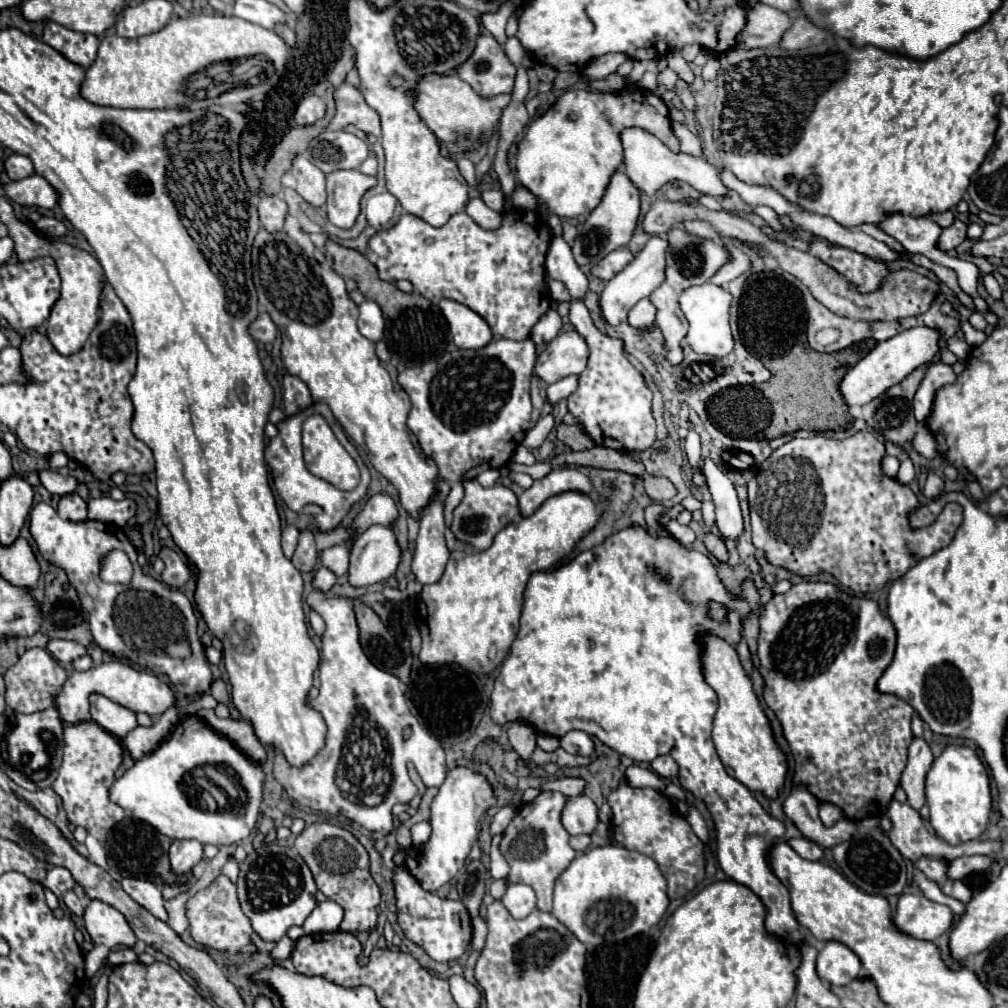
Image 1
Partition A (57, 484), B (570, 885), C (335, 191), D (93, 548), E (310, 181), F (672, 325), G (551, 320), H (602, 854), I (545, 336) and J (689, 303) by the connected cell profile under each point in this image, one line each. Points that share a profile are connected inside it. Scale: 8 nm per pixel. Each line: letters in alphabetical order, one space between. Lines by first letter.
A
B H
C
D
E
F
G I
J

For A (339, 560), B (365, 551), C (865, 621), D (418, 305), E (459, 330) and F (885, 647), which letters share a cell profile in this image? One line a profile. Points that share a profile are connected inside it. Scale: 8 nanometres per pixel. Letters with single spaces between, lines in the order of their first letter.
A
B
C F
D
E

